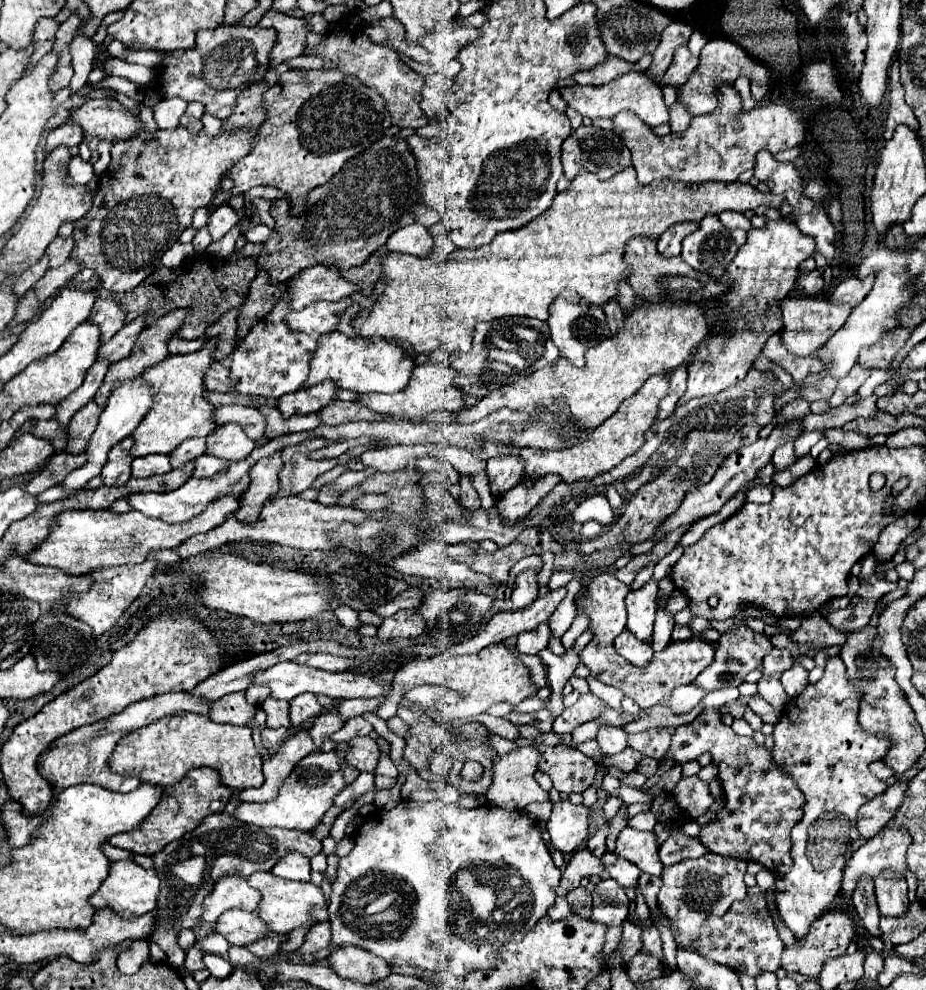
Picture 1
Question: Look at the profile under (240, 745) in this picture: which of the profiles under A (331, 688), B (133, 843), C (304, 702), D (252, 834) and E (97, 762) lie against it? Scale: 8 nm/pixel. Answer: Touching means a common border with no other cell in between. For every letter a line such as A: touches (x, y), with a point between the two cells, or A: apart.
A: apart
B: touches (204, 767)
C: apart
D: apart
E: touches (121, 772)

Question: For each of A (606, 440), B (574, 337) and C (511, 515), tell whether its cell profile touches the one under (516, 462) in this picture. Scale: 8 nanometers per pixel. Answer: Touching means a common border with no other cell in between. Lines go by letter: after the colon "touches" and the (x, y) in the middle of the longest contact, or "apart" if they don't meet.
A: touches (524, 463)
B: apart
C: touches (510, 489)

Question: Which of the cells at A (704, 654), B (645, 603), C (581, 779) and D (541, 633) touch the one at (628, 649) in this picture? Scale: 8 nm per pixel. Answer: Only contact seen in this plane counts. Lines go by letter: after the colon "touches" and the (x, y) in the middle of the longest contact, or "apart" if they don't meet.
A: touches (625, 658)
B: touches (636, 637)
C: apart
D: apart

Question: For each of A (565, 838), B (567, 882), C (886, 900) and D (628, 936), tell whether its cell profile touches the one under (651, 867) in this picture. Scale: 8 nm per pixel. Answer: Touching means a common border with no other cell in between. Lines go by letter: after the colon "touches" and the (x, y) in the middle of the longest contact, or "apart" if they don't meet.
A: apart
B: apart
C: apart
D: apart

